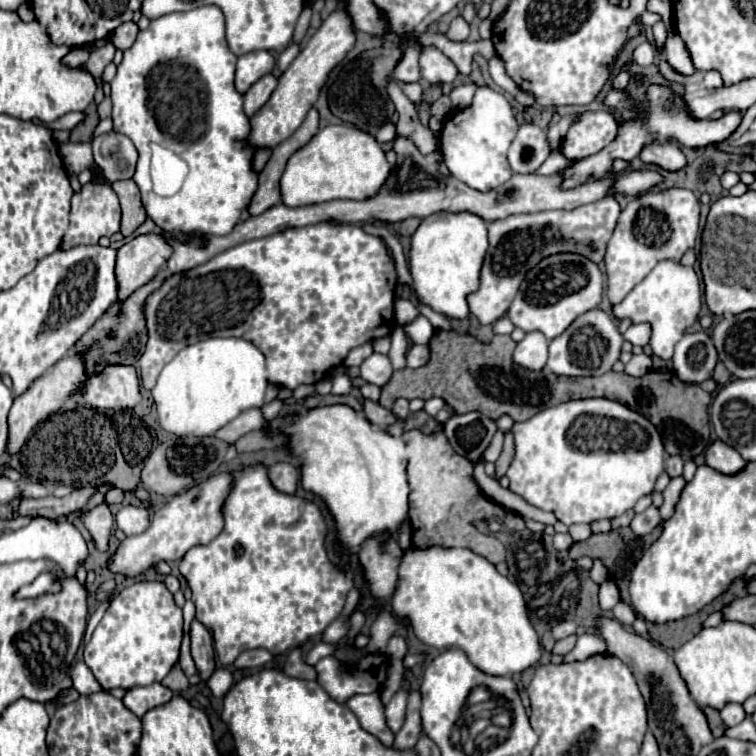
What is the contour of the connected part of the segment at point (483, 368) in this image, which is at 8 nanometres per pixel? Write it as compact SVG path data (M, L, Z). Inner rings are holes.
M438 329L428 343L430 361L420 369L394 371L392 379L382 387L380 405L390 409L396 399L430 399L434 395L442 397L456 413L480 411L488 417L510 415L514 421L526 421L542 409L554 407L570 399L606 397L618 401L632 411L644 415L660 431L666 453L696 459L710 445L710 421L708 405L712 395L702 391L698 385L680 383L672 373L650 371L644 377L630 377L626 373L608 371L600 377L558 377L550 371L530 371L514 363L512 353L516 343L510 335L496 335L492 343L480 343L474 335L442 331Z

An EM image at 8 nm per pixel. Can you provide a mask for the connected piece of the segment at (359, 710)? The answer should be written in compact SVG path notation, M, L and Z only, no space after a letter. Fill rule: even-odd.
M378 693L352 695L346 701L346 707L350 711L354 711L354 715L358 717L358 723L360 723L360 727L364 731L374 735L384 747L392 745L394 735L392 735L392 731L384 723L384 707L382 707L382 701L380 701Z

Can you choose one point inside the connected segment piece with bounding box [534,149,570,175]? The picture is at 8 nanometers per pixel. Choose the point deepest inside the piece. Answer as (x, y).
(555, 162)

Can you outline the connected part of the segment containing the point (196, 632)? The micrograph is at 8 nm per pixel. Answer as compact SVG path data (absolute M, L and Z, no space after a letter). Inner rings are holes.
M194 619L192 629L190 629L190 639L192 639L192 659L196 663L198 677L206 683L210 679L210 675L214 673L214 669L216 669L212 635L208 633L206 627L202 627L202 623L198 623Z

